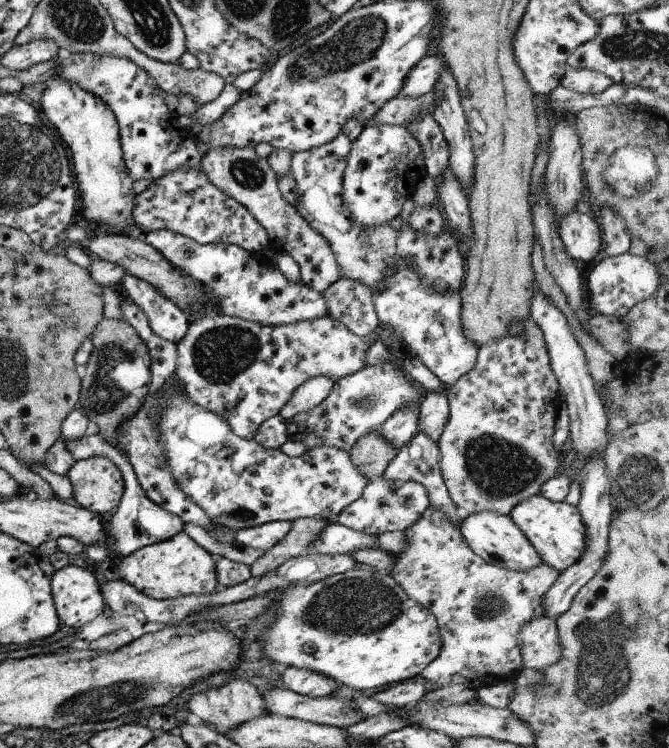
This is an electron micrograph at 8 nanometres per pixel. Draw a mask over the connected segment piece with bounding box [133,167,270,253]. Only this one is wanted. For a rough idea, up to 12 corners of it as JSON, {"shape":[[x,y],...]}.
{"shape":[[198,167],[136,194],[133,219],[203,245],[270,247],[250,211]]}

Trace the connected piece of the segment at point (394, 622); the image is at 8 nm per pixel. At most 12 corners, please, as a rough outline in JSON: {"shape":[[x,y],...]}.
{"shape":[[368,565],[276,596],[272,664],[364,690],[442,650],[430,609]]}

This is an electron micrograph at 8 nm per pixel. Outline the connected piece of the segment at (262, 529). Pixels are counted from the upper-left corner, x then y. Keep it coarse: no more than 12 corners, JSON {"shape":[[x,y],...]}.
{"shape":[[293,522],[237,530],[236,544],[267,551],[286,536]]}

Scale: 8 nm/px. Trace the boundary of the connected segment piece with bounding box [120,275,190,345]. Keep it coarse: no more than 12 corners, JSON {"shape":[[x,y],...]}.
{"shape":[[124,275],[120,290],[150,328],[176,345],[190,323],[157,288]]}

